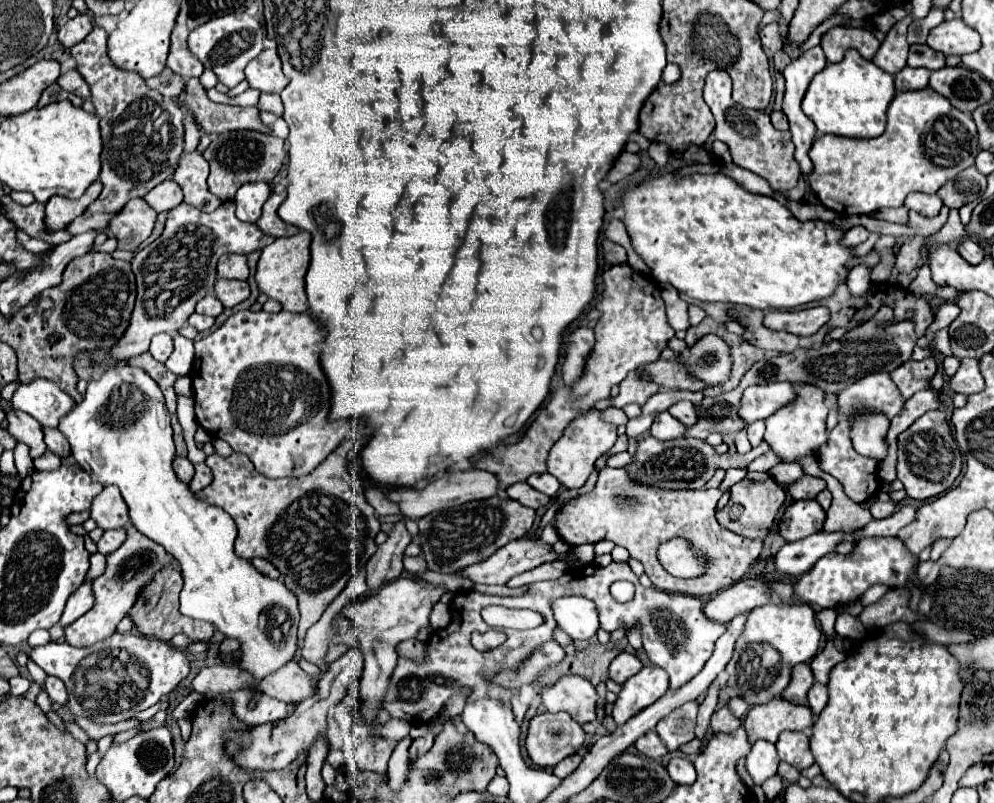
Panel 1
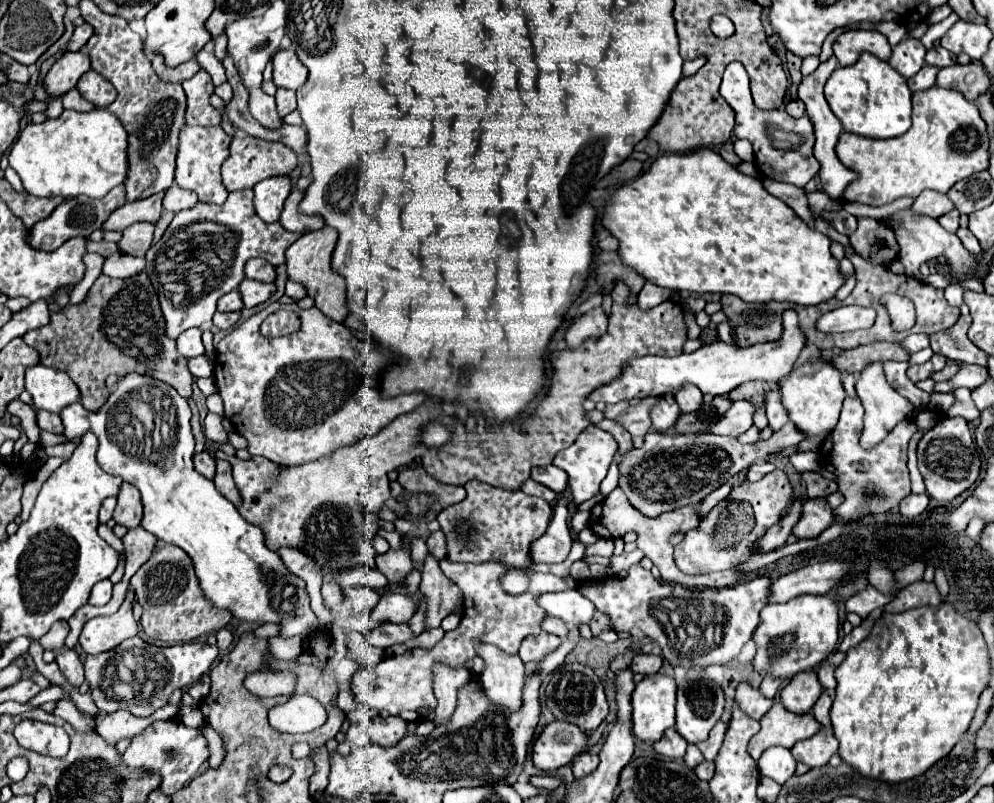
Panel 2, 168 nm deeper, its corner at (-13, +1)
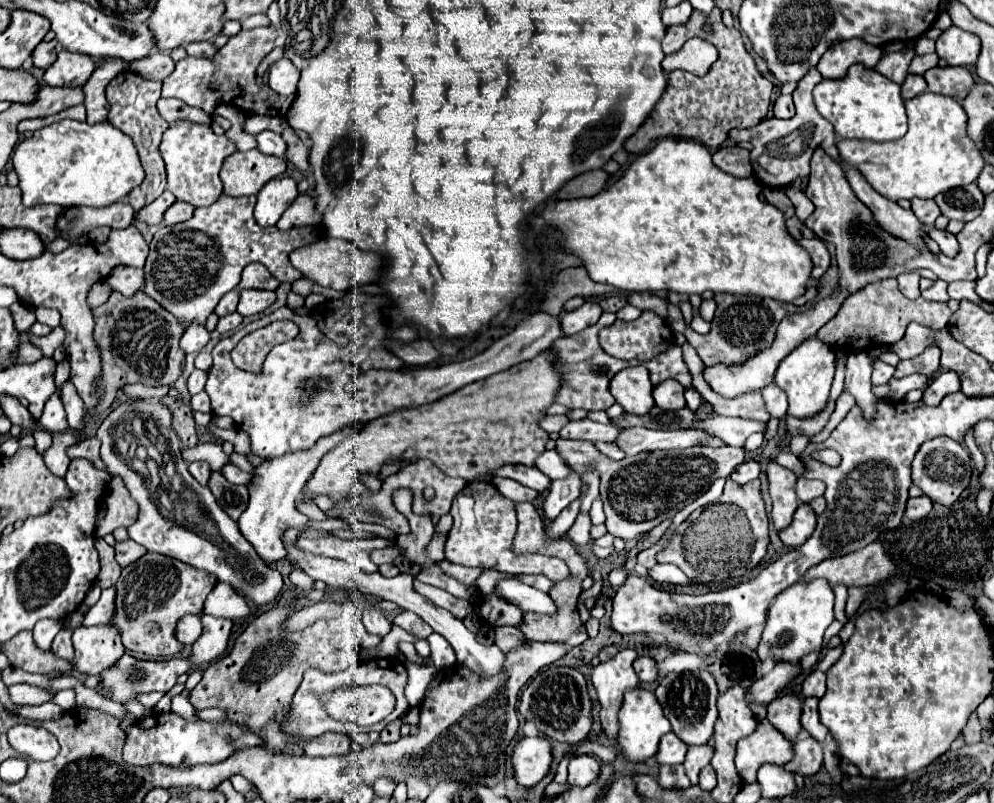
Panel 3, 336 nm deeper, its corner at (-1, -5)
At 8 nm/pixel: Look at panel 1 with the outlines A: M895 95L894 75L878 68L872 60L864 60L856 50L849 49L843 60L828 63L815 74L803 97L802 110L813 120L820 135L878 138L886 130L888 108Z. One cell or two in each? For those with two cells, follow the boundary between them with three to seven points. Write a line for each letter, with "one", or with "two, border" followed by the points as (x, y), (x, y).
A: one

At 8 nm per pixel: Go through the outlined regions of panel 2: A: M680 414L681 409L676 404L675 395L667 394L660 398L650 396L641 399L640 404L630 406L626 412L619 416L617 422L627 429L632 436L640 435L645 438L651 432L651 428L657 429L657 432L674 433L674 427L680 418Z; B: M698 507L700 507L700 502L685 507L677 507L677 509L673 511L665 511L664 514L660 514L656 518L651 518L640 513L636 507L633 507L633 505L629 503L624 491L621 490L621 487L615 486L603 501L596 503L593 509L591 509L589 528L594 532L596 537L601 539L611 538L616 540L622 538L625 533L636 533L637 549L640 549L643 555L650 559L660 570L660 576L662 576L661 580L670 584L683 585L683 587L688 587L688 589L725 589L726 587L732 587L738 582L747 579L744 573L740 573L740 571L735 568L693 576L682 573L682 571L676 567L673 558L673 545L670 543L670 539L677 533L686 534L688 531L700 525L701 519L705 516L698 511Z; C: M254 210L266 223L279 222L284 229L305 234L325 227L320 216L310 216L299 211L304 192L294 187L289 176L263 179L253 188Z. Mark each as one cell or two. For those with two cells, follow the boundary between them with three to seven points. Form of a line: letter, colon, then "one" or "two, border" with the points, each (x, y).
A: two, border (660, 398), (650, 411), (653, 427)
B: one
C: two, border (293, 186), (283, 203), (278, 217), (279, 221)

